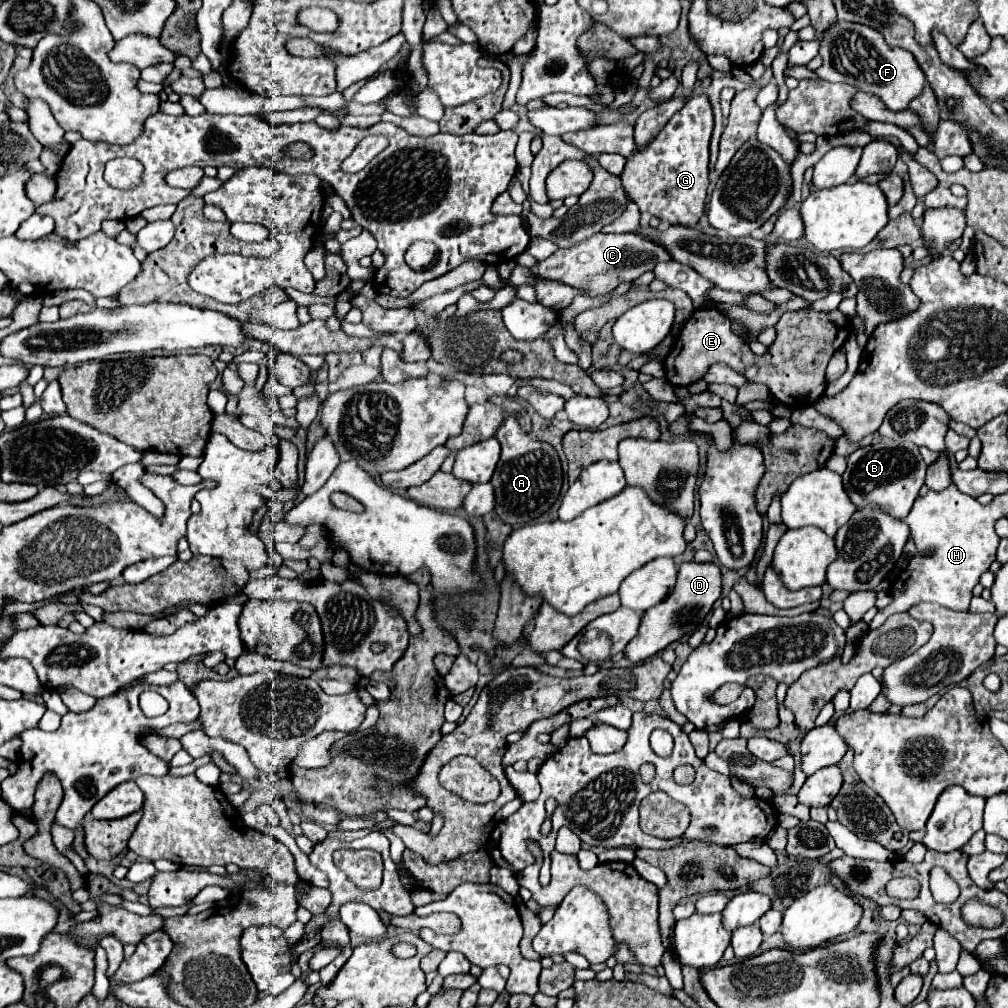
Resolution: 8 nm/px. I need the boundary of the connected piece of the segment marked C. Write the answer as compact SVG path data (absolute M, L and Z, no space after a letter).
M598 233L582 241L578 247L558 249L548 259L538 261L538 265L534 265L530 271L534 277L558 279L566 285L582 287L590 297L596 297L612 291L620 283L638 279L642 273L652 271L660 261L672 261L672 255L660 243L640 233Z

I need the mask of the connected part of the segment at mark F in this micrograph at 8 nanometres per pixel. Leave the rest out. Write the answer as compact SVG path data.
M836 21L822 33L818 43L820 43L820 57L824 63L814 73L820 79L850 83L864 93L880 97L882 103L892 111L906 109L910 99L914 99L914 95L918 95L918 91L922 91L926 83L924 71L916 63L914 55L910 55L910 51L906 49L890 47L884 41L882 33L878 33L872 27L860 23Z

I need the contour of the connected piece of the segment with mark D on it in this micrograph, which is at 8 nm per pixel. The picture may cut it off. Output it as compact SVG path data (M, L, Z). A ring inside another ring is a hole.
M682 563L678 569L674 591L662 603L644 611L636 637L624 647L626 659L630 659L632 663L642 663L644 659L664 651L670 643L678 641L682 635L694 633L708 615L708 611L712 609L714 601L720 597L720 593L722 593L722 579L720 569L714 563Z

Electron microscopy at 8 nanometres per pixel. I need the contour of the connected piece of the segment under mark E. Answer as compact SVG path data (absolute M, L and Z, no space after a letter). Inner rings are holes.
M716 307L696 309L688 323L684 325L680 337L674 343L674 349L664 359L664 371L670 385L688 387L708 373L708 367L714 363L726 363L736 373L742 373L752 383L764 383L772 395L796 409L814 405L822 391L826 389L826 365L836 349L844 345L852 333L852 323L840 311L816 313L816 311L790 311L780 317L776 323L776 341L770 345L770 351L762 357L754 355L750 347L732 333L730 321Z

